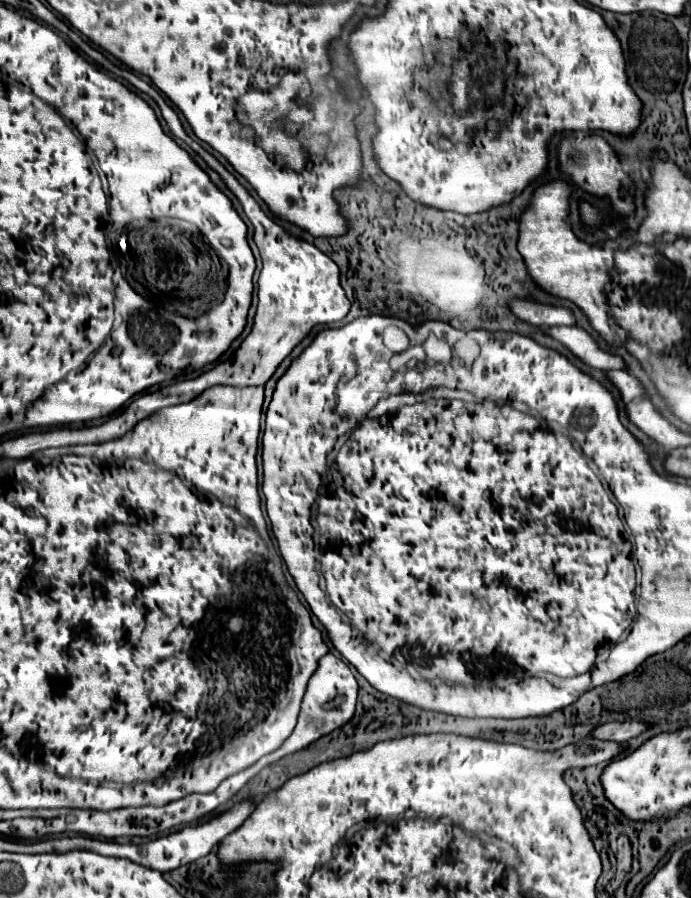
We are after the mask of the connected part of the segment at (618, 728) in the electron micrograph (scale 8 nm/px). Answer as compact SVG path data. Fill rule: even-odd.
M630 721L630 723L602 723L598 725L590 737L596 739L604 739L604 741L616 741L616 743L624 743L630 737L636 737L638 733L642 733L648 725L640 723L640 721Z

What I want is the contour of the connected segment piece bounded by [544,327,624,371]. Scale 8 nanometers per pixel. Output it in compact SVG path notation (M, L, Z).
M548 327L544 335L562 343L574 357L584 361L592 369L608 371L608 369L624 369L624 361L618 355L606 353L598 347L598 343L578 327Z

